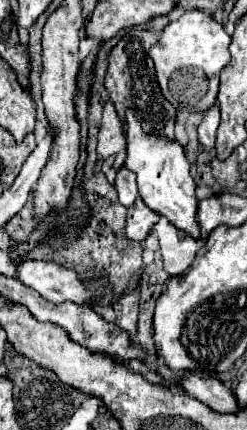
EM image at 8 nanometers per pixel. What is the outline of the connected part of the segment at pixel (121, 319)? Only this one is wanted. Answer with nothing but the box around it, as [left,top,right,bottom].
[112,288,140,338]

